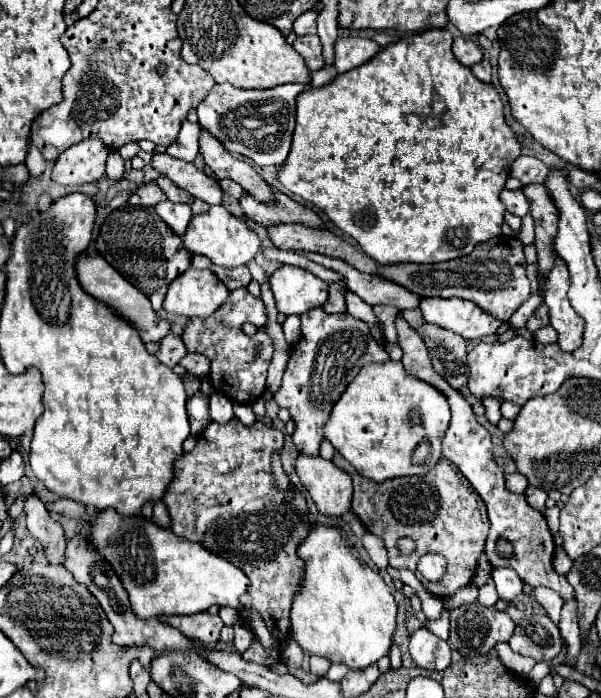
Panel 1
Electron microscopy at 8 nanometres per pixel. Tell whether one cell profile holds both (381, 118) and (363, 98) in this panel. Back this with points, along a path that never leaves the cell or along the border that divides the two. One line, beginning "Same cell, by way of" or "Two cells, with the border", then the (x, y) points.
Same cell, by way of (366, 112)

